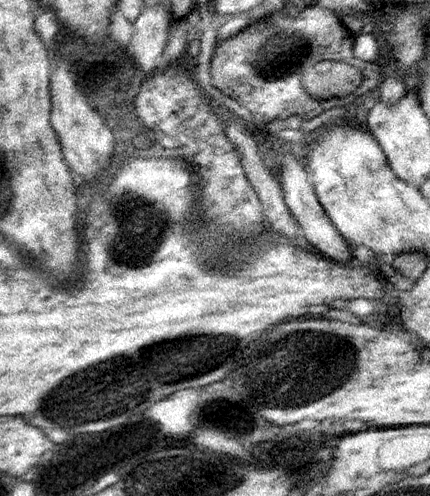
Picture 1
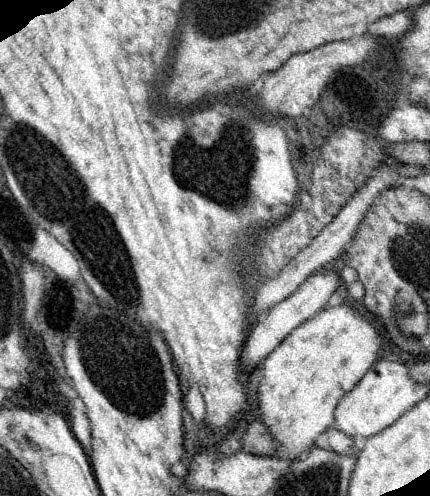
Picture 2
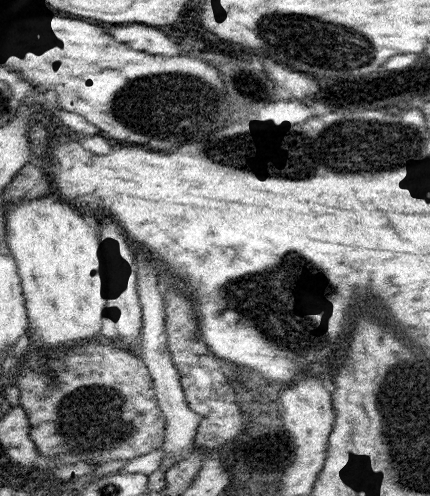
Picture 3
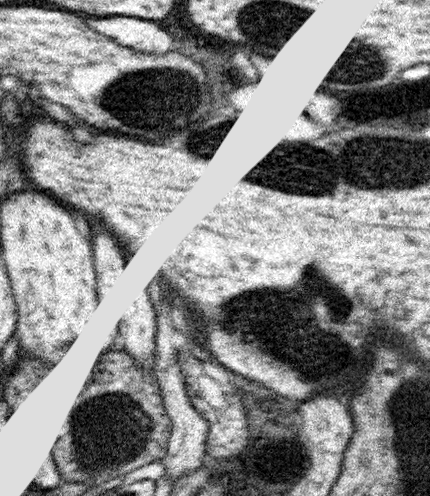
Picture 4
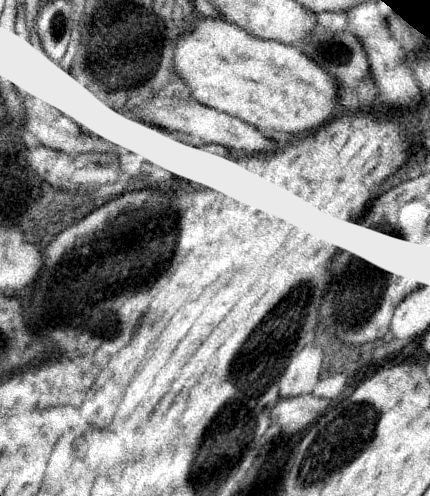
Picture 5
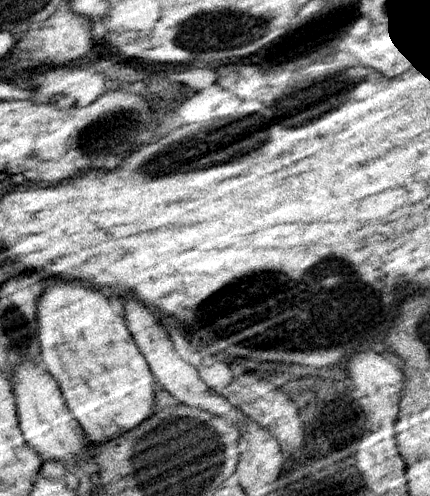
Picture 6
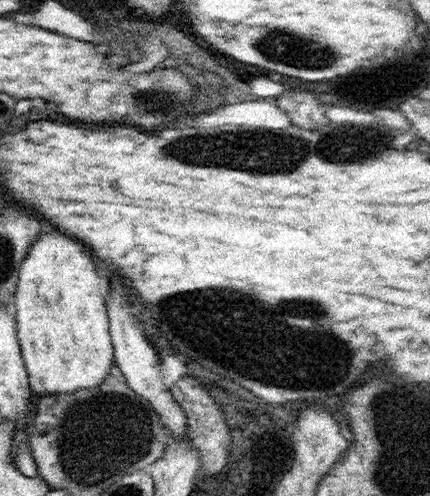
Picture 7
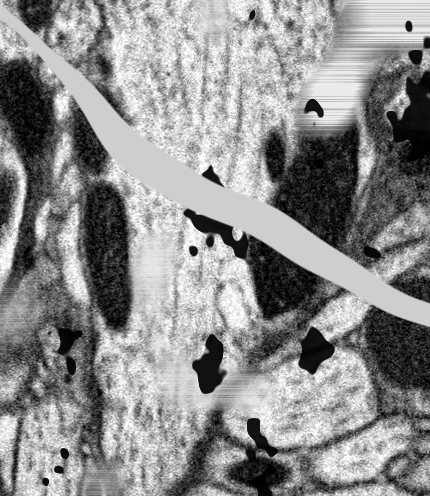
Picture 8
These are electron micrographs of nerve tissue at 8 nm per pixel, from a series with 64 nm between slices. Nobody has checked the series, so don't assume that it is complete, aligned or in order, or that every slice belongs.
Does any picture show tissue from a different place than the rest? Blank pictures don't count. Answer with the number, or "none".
none

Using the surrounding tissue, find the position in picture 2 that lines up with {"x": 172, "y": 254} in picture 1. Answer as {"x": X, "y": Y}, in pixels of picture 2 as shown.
{"x": 198, "y": 208}

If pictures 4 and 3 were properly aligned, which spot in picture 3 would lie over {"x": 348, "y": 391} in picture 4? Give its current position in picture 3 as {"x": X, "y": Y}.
{"x": 334, "y": 381}

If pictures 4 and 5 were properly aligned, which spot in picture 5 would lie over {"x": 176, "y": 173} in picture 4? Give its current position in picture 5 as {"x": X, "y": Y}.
{"x": 286, "y": 265}

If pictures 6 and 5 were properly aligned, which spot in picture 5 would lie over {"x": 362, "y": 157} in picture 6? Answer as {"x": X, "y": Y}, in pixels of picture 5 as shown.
{"x": 147, "y": 433}

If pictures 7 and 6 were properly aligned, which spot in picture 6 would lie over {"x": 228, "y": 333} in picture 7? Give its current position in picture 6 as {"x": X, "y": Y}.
{"x": 258, "y": 322}

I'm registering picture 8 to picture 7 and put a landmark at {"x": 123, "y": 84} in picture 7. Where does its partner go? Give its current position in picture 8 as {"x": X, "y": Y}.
{"x": 53, "y": 371}

